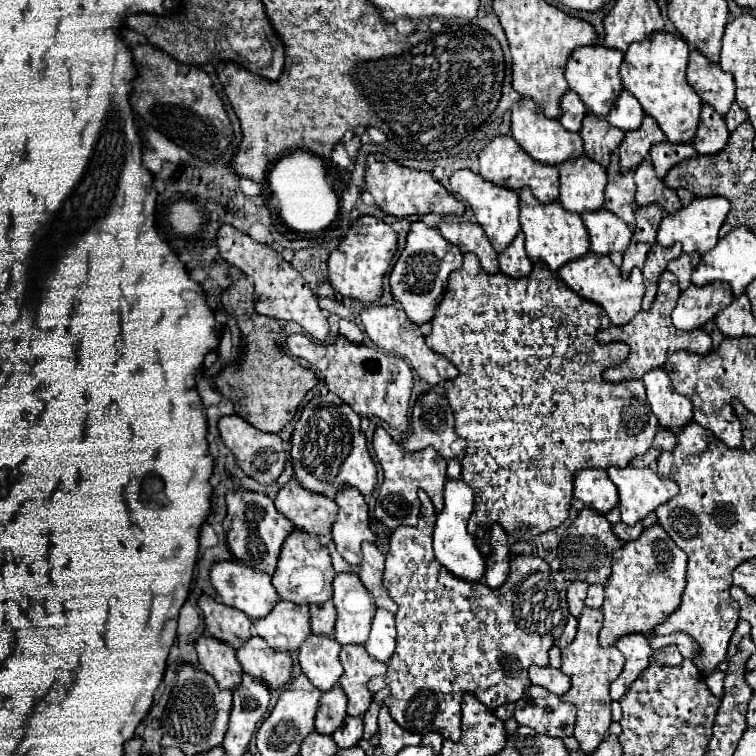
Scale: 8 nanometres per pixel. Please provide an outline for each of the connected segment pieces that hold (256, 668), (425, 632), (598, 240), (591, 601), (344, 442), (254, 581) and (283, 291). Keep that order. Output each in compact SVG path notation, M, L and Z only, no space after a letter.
M252 636L240 650L238 660L246 674L262 680L270 688L280 688L290 680L292 658L278 650L270 650L266 640Z
M423 490L418 491L418 497L421 503L418 524L398 526L390 534L390 552L386 556L386 568L382 574L384 586L398 604L396 650L388 660L386 672L390 696L384 698L384 704L404 730L414 734L438 732L444 738L458 740L460 702L466 692L474 692L480 702L490 706L490 710L496 710L500 704L516 702L522 698L526 688L530 688L528 668L532 664L548 664L548 648L562 634L570 616L564 598L566 584L562 574L554 572L540 556L512 556L508 578L496 590L490 590L482 582L468 582L452 576L440 566L440 562L436 562L432 550L432 530L436 522L434 506Z
M594 210L594 214L582 214L584 226L590 236L590 250L596 254L624 252L630 244L632 232L622 218L610 214L610 210Z
M590 586L588 588L588 596L586 596L586 606L590 608L600 608L602 606L602 600L604 600L604 586Z
M324 392L324 394L316 394L310 402L306 402L306 406L300 412L300 420L294 426L290 442L292 442L290 456L292 456L294 476L308 490L334 498L342 488L348 488L348 486L358 488L360 494L364 494L364 496L372 494L372 490L376 488L376 482L378 482L376 464L368 454L366 438L360 428L360 416L354 410L350 410L350 406L346 406L346 402L342 402L342 398L338 398L338 394Z
M238 560L214 562L212 568L210 568L210 580L212 580L212 586L216 588L216 592L220 594L222 602L226 606L232 606L232 608L248 614L252 620L260 618L260 616L266 616L272 610L272 606L280 600L280 596L274 590L268 574L258 572L254 568L248 568L246 564L242 564Z
M220 226L218 234L216 234L216 242L218 242L218 250L220 256L240 268L244 272L244 276L248 276L254 282L254 308L258 310L258 314L262 316L270 316L270 318L278 318L278 320L294 320L298 322L314 340L318 342L326 342L328 338L328 322L326 316L322 314L312 290L308 288L306 280L268 244L260 244L256 242L252 236L236 230L234 226Z

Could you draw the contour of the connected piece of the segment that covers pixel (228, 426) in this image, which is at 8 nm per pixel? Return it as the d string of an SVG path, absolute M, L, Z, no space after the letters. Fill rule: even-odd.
M230 414L230 416L222 416L218 420L218 430L220 430L220 438L222 442L232 450L232 454L236 456L238 466L252 476L254 480L258 480L260 484L272 484L276 482L276 478L280 476L280 472L284 470L284 462L286 462L286 452L282 448L282 440L278 434L270 434L270 432L262 432L258 428L254 428L252 424L248 424L244 418L240 418L238 414Z

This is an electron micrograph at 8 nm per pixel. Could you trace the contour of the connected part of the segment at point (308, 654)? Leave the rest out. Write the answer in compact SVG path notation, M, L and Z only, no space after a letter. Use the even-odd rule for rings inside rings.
M310 634L298 652L302 672L318 690L330 690L342 676L342 664L338 658L340 644L330 634Z

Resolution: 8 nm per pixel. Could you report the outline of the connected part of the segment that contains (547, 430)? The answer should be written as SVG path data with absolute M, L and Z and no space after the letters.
M464 254L464 264L460 270L450 274L444 298L438 304L436 314L430 320L430 324L432 324L432 332L426 336L426 344L434 352L446 356L460 372L458 378L448 380L444 384L444 388L446 388L446 398L448 398L450 408L456 418L456 434L466 440L466 454L462 458L462 480L474 490L474 496L476 496L474 498L474 514L470 516L470 522L468 522L468 532L474 536L476 546L483 556L487 556L491 551L488 540L490 540L490 526L494 522L498 522L504 528L504 532L508 536L512 536L514 540L530 540L542 532L554 530L568 518L568 510L570 510L570 502L572 502L572 478L574 478L576 470L580 470L580 468L608 468L608 466L624 468L630 464L632 458L644 454L650 448L650 444L656 436L656 430L658 430L658 418L654 418L654 414L650 410L650 404L646 400L646 388L642 386L642 380L610 384L602 378L604 368L622 364L626 360L630 348L626 346L626 342L614 342L614 344L598 342L596 332L600 328L608 328L608 324L610 324L602 306L584 302L584 298L578 298L578 294L574 294L574 290L566 290L566 286L562 286L562 282L558 282L558 274L548 270L548 266L544 262L534 262L534 268L528 276L514 280L502 272L486 274L482 270L476 254Z

